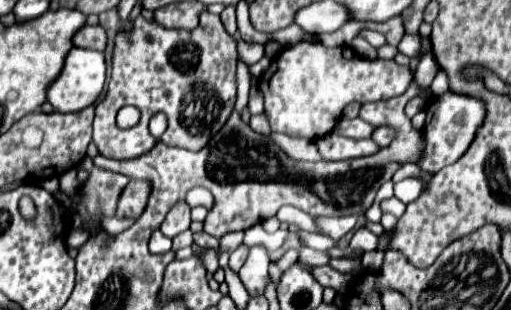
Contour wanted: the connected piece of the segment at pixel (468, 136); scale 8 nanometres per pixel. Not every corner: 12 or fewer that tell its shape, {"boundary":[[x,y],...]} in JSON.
{"boundary":[[446,91],[426,107],[420,171],[468,151],[486,117],[478,97]]}

